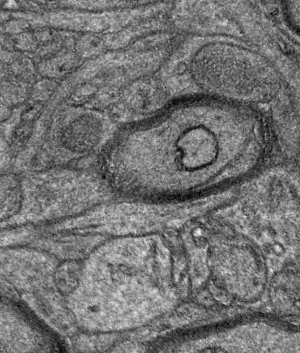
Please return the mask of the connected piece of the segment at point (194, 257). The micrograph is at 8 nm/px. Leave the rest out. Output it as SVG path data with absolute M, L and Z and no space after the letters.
M189 221L181 229L180 238L188 261L191 295L205 288L211 276L209 238L212 231L197 221Z

